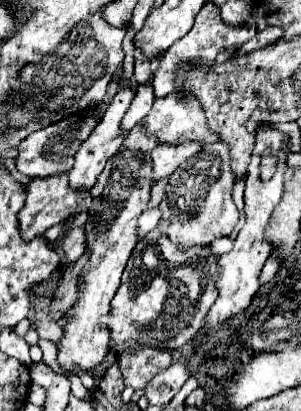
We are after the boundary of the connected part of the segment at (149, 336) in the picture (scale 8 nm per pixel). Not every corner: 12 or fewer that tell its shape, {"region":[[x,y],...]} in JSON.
{"region":[[137,243],[101,319],[109,347],[173,351],[217,291],[211,247]]}

